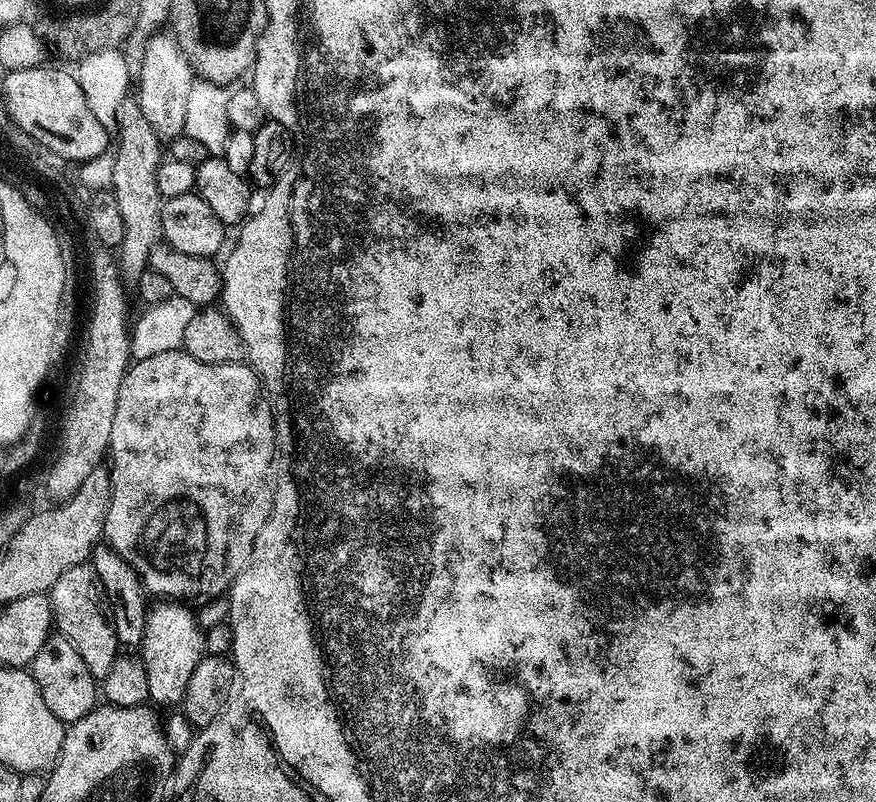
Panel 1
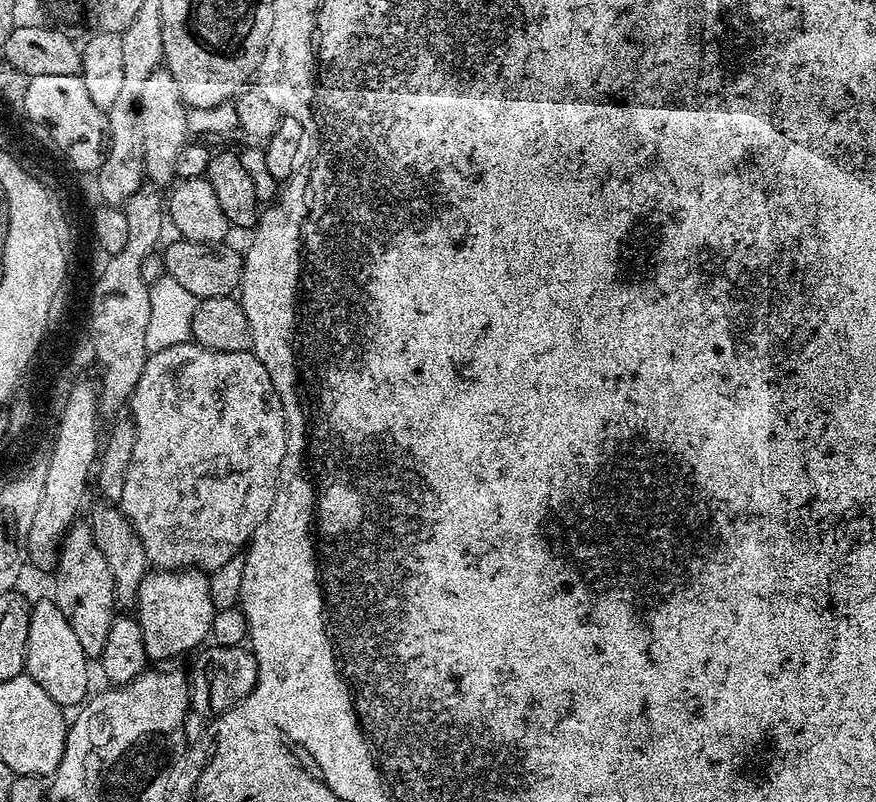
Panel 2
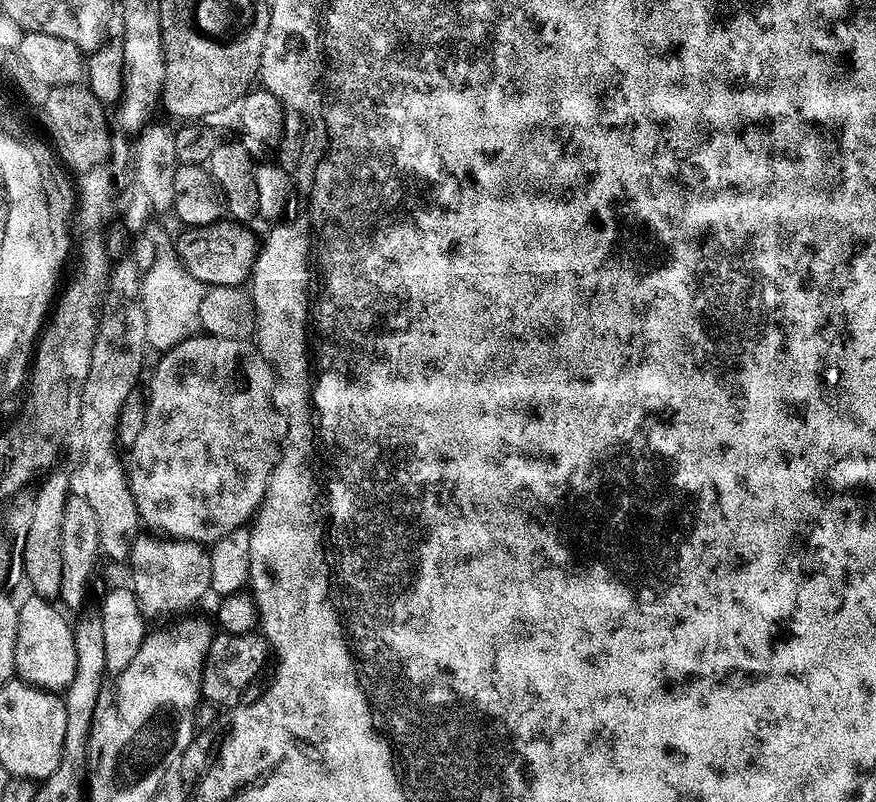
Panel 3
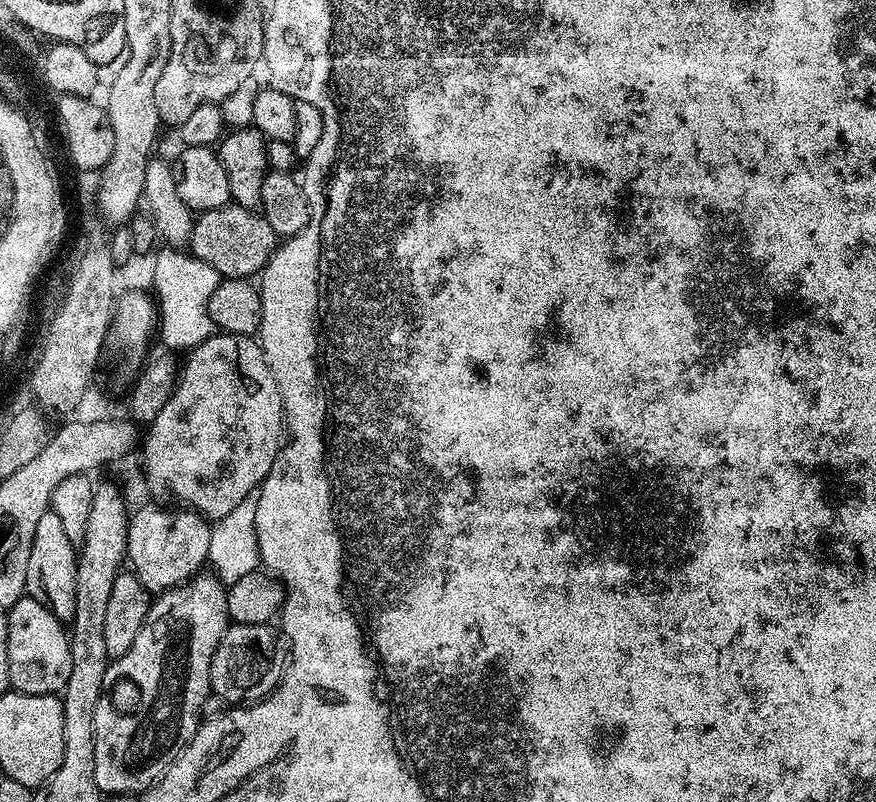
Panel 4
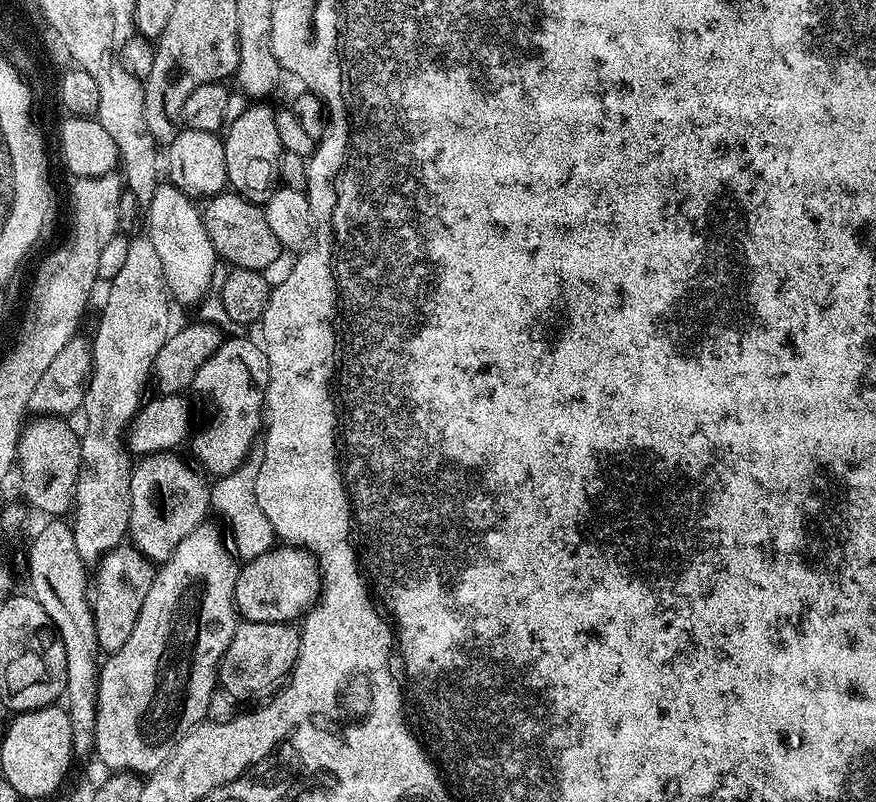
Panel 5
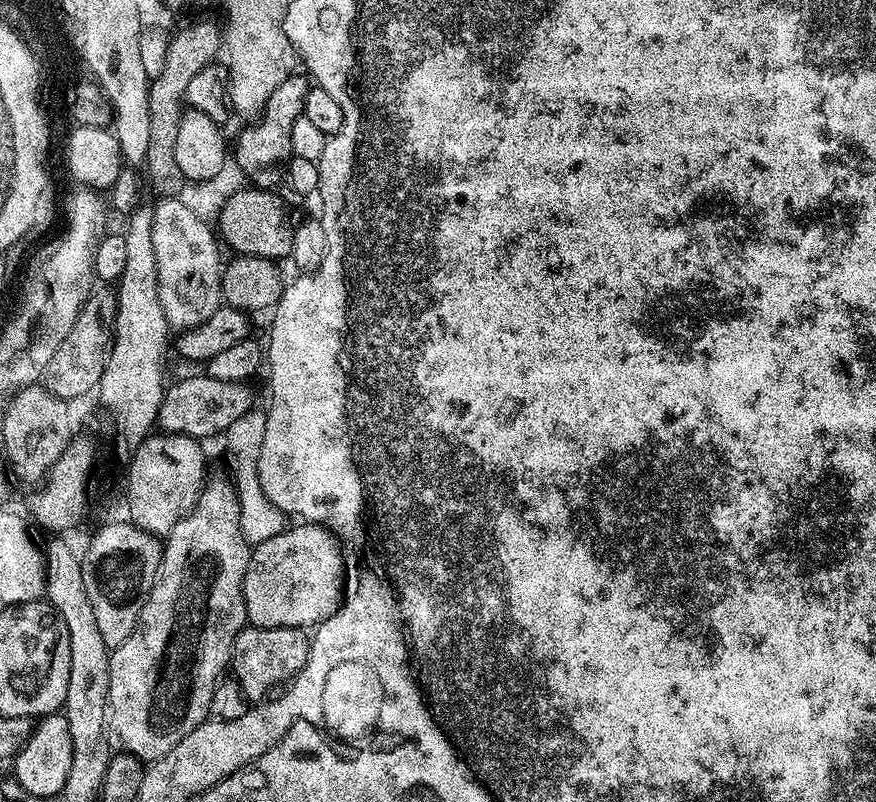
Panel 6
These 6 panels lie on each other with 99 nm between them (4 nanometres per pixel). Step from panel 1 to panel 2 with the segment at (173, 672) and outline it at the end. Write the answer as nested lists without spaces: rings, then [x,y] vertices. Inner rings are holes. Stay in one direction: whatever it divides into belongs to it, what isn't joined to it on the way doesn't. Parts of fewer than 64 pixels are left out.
[[[149,570],[138,586],[134,601],[134,615],[142,630],[142,642],[146,642],[149,661],[176,662],[187,652],[195,653],[211,637],[217,611],[210,598],[205,573],[199,570]]]

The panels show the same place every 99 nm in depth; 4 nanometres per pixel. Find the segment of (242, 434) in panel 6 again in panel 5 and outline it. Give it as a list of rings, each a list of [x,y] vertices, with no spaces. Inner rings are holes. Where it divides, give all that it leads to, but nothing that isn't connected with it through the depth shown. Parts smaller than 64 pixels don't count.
[[[263,447],[253,448],[251,455],[244,460],[242,466],[229,476],[217,479],[210,488],[210,504],[222,519],[228,523],[228,528],[232,531],[230,544],[235,555],[241,561],[247,562],[266,554],[274,547],[274,537],[270,520],[266,514],[262,514],[262,506],[258,506],[258,494],[254,494],[254,486],[258,482],[258,470],[262,466],[264,457]]]

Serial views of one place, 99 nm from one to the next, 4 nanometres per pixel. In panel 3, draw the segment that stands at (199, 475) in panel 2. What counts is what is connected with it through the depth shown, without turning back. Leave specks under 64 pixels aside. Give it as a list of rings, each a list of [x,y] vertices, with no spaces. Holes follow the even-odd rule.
[[[195,334],[178,345],[174,345],[161,355],[156,369],[152,372],[152,381],[146,387],[146,426],[142,426],[142,434],[130,445],[129,456],[126,456],[128,485],[134,494],[134,502],[138,506],[138,514],[149,529],[160,534],[167,534],[174,540],[193,540],[195,544],[211,546],[226,534],[245,527],[260,511],[260,503],[266,494],[266,486],[270,482],[270,474],[274,466],[280,463],[282,445],[288,434],[288,422],[284,413],[274,406],[274,373],[268,365],[260,349],[255,343],[246,340],[218,338],[207,334]]]

